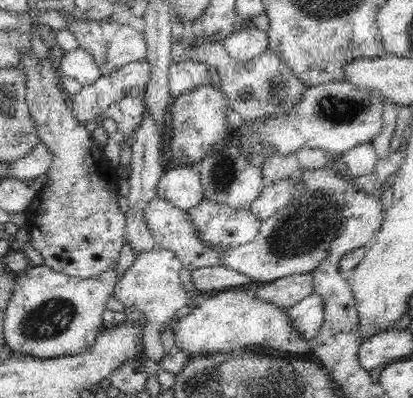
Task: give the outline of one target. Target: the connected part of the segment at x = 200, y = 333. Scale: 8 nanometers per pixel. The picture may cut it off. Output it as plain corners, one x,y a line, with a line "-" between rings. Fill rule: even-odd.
226,289
203,299
183,316
175,328
175,349
189,353
189,357
245,350
251,344
269,346
285,352
309,352
312,341
299,335
291,325
287,308
265,302
248,291

